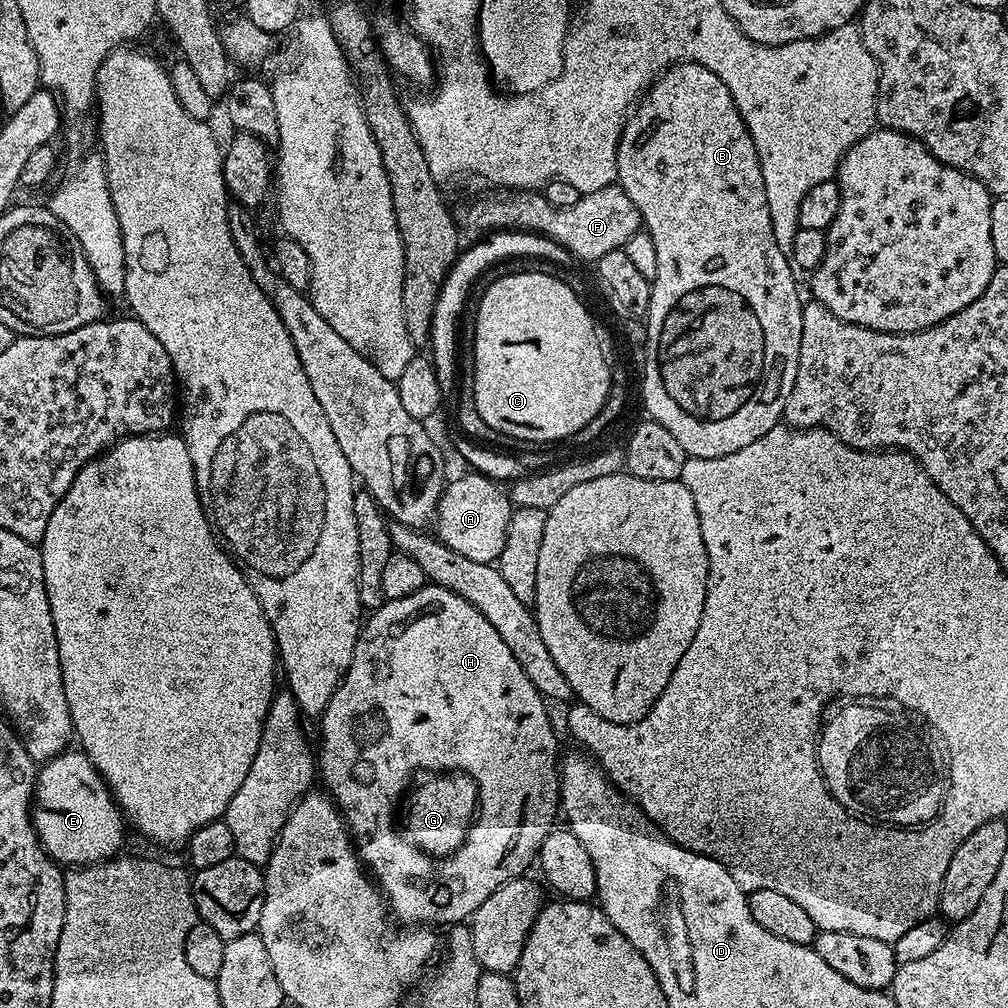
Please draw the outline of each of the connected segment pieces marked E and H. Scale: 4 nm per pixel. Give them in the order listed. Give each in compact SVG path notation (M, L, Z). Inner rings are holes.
M72 751L43 761L30 811L40 845L52 860L61 866L87 866L111 860L123 849L126 821L87 754Z
M428 582L428 583L425 583L425 585L424 585L424 587L422 587L422 588L419 588L419 590L417 590L417 592L415 592L415 593L414 593L414 594L410 594L410 595L409 595L409 596L407 596L407 597L406 597L406 598L398 598L398 599L397 599L397 600L385 600L385 601L384 601L384 603L383 603L383 604L381 604L381 605L380 605L380 607L379 607L379 608L377 608L377 609L375 609L375 611L373 611L373 612L372 612L372 613L371 613L371 615L369 615L369 616L372 616L372 617L370 617L370 618L369 618L369 620L368 620L368 617L367 617L367 620L366 620L366 623L365 623L365 624L364 624L364 625L363 625L363 628L362 628L362 632L363 632L363 635L364 635L364 637L363 637L363 639L361 639L361 640L360 640L360 641L359 641L359 643L357 643L357 646L356 646L356 649L355 649L355 650L354 650L354 654L353 654L353 655L352 655L352 661L351 661L351 662L350 662L350 666L349 666L349 667L348 667L348 671L347 671L347 672L345 672L345 674L344 674L344 679L343 679L343 680L341 680L341 682L340 682L340 684L339 684L339 686L337 686L337 688L336 688L336 692L335 692L335 694L334 694L334 695L333 695L333 696L332 696L332 697L331 697L331 698L330 698L330 702L329 702L329 703L328 703L328 705L327 705L327 706L326 706L326 710L325 710L325 711L324 711L324 714L323 714L323 717L322 717L322 719L321 719L321 720L320 720L320 721L319 721L319 724L320 724L320 723L321 723L321 724L320 724L320 728L321 728L321 732L320 732L320 756L319 756L319 752L318 752L318 776L319 776L319 779L320 779L320 776L321 776L321 778L322 778L322 779L324 779L324 784L325 784L325 786L324 786L324 785L323 785L323 787L324 787L324 788L325 788L325 789L326 789L326 792L327 792L327 795L329 795L329 796L331 796L331 797L332 797L332 799L333 799L333 801L334 801L334 803L335 803L335 805L336 805L336 807L337 807L337 808L339 808L339 810L340 810L340 814L341 814L341 816L343 816L343 817L344 817L344 822L345 822L345 824L347 824L347 825L348 825L348 831L349 831L349 833L350 833L350 835L351 835L351 838L352 838L352 843L353 843L353 844L355 844L355 845L356 845L356 854L357 854L357 856L359 856L359 857L360 857L360 859L361 859L361 861L363 861L363 863L364 863L364 864L365 864L365 865L367 865L367 867L368 867L368 868L369 868L369 869L370 869L370 872L371 872L371 875L372 875L372 876L373 876L373 877L374 877L374 880L375 880L375 883L376 883L376 884L377 884L377 885L378 885L378 887L379 887L379 889L380 889L380 891L381 891L381 893L383 893L383 895L384 895L384 896L385 896L385 897L386 897L386 903L387 903L387 905L388 905L388 907L389 907L389 909L390 909L390 912L391 912L391 915L392 915L392 916L393 916L393 917L395 917L395 919L396 919L396 920L397 920L397 921L399 921L399 923L400 923L400 924L401 924L401 925L404 925L404 926L432 926L432 925L436 925L436 924L440 924L440 923L442 923L442 922L443 922L443 920L445 920L445 922L446 922L446 923L447 923L447 924L446 924L446 925L448 925L448 926L453 926L453 925L463 925L463 924L464 924L464 923L465 923L465 922L468 922L468 921L471 921L471 918L472 918L472 915L474 915L474 913L476 913L476 911L477 911L477 910L478 910L478 906L482 906L482 902L486 902L486 898L490 898L490 894L494 894L494 890L498 890L498 889L499 889L499 888L500 888L500 887L501 887L501 886L503 886L503 884L505 884L505 883L506 883L506 882L510 882L510 881L511 881L511 880L519 880L519 879L521 879L521 877L523 877L523 876L524 876L524 875L525 875L525 873L527 873L527 872L524 872L524 871L526 871L526 870L527 870L527 868L528 868L528 867L530 867L530 866L531 866L531 864L532 864L532 867L533 867L533 864L534 864L534 861L535 861L535 860L536 860L536 859L537 859L537 857L539 857L539 855L540 855L540 847L541 847L541 846L542 846L542 842L543 842L543 841L544 841L544 839L545 839L545 838L546 838L546 834L547 834L547 833L548 833L548 832L550 832L550 831L552 831L552 829L553 829L553 827L554 827L554 825L555 825L555 824L556 824L556 823L557 823L557 820L558 820L558 809L559 809L559 807L560 807L560 770L559 770L559 767L558 767L558 755L557 755L557 756L556 756L556 732L555 732L555 730L554 730L554 729L552 729L552 720L551 720L551 718L553 718L553 717L552 717L552 716L551 716L551 715L550 715L550 711L549 711L549 710L548 710L548 708L547 708L547 706L545 706L545 705L544 705L544 697L543 697L543 696L541 696L541 694L540 694L540 692L539 692L539 691L538 691L538 689L536 689L536 687L535 687L535 686L534 686L534 682L530 682L530 678L526 678L526 670L522 670L522 666L518 666L518 658L514 658L514 654L510 654L510 646L506 646L506 642L502 642L502 637L501 637L501 636L500 636L500 635L499 635L499 634L498 634L498 630L494 630L494 626L490 626L490 622L486 622L486 618L482 618L482 614L481 614L481 613L480 613L480 611L478 611L478 609L476 609L476 608L475 608L475 607L474 607L474 606L473 606L473 604L472 604L472 603L470 603L470 601L469 601L469 600L467 600L467 599L466 599L466 598L462 598L462 597L461 597L461 596L459 596L459 595L458 595L458 594L454 594L454 593L453 593L453 592L452 592L452 591L451 591L451 590L449 590L449 588L443 588L443 587L442 587L442 586L438 586L438 585L437 585L437 584L434 584L434 583L431 583L431 582ZM415 772L424 772L424 773L420 773L420 774L463 774L463 775L465 775L465 776L470 776L470 777L472 777L472 779L473 779L473 780L475 780L475 781L476 781L476 790L477 790L477 793L478 793L478 815L477 815L477 816L476 816L476 817L475 817L475 820L474 820L474 823L473 823L473 825L472 825L472 827L471 827L471 828L469 828L469 829L468 829L468 837L466 837L466 838L465 838L465 839L464 839L464 841L463 841L463 842L462 842L462 846L461 846L461 847L460 847L460 849L459 849L459 850L457 850L457 852L453 852L453 853L452 853L452 855L451 855L451 856L445 856L445 857L443 857L443 858L433 858L433 857L431 857L431 856L429 856L429 855L427 855L427 854L425 854L425 853L423 853L423 852L421 852L421 851L420 851L420 849L418 849L418 848L416 848L416 847L415 847L415 846L413 846L413 844L412 844L412 842L411 842L411 840L409 840L409 839L407 839L407 838L405 838L405 835L404 835L404 834L403 834L403 833L402 833L402 832L401 832L401 829L400 829L400 828L399 828L399 827L398 827L398 812L397 812L397 816L396 816L396 803L398 803L398 802L399 802L399 800L400 800L400 803L401 803L401 800L402 800L402 797L403 797L403 796L404 796L404 795L405 795L405 793L407 793L407 792L408 792L408 791L409 791L409 788L410 788L410 785L411 785L411 784L412 784L412 783L413 783L413 780L412 780L412 775L414 775L414 774L415 774Z

